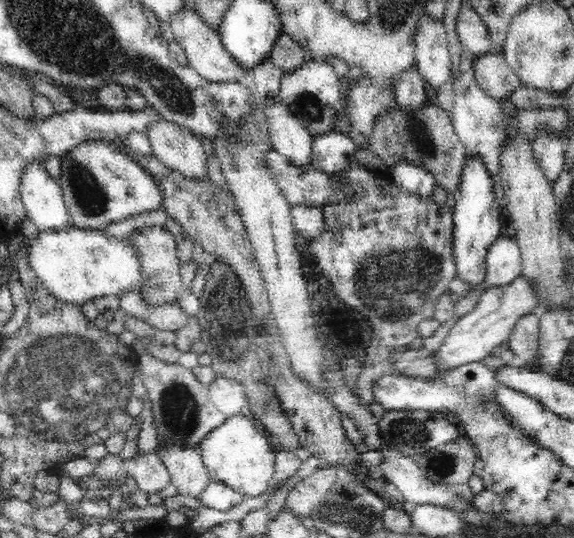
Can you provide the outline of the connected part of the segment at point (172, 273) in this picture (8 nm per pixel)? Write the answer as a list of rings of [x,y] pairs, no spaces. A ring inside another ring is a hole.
[[[155,225],[146,227],[142,233],[135,231],[134,241],[141,247],[141,265],[145,266],[145,274],[152,279],[149,288],[141,295],[149,304],[174,304],[177,303],[180,294],[183,292],[181,278],[179,277],[177,241],[174,235],[164,228],[164,226]]]

